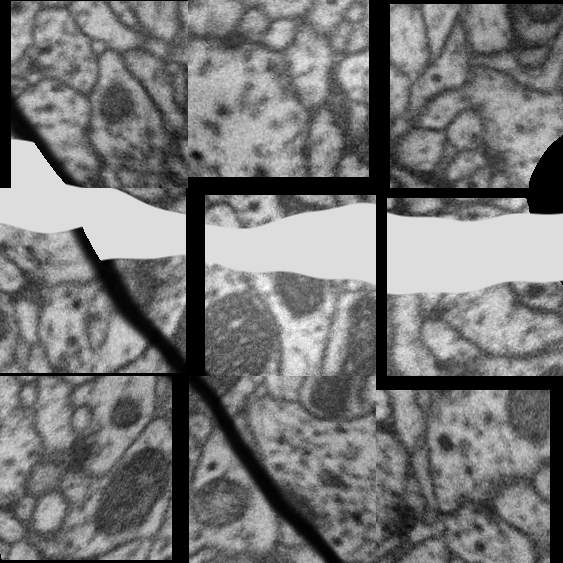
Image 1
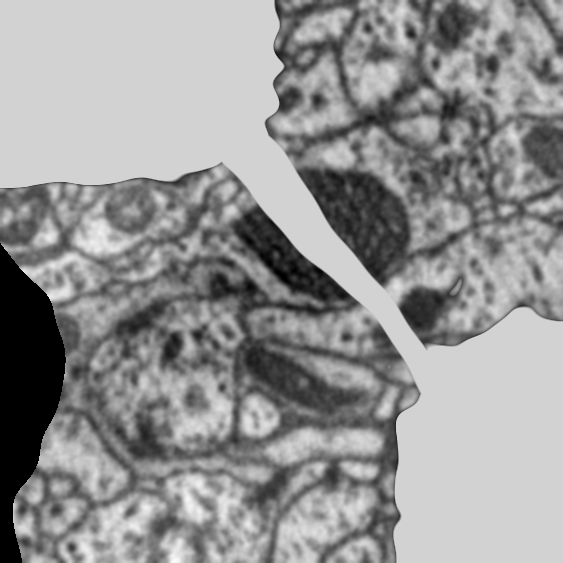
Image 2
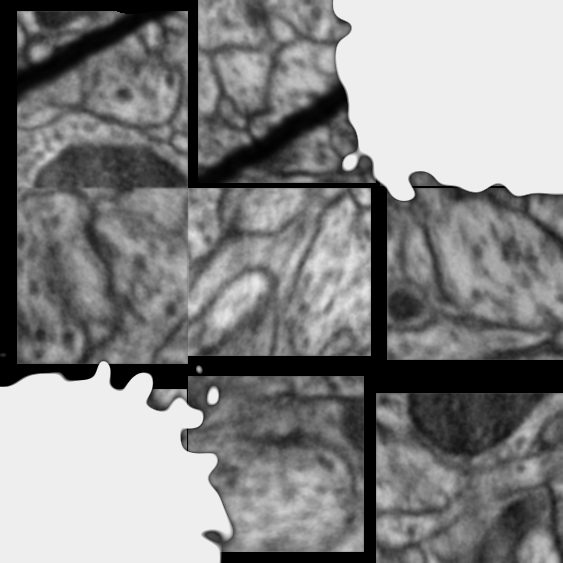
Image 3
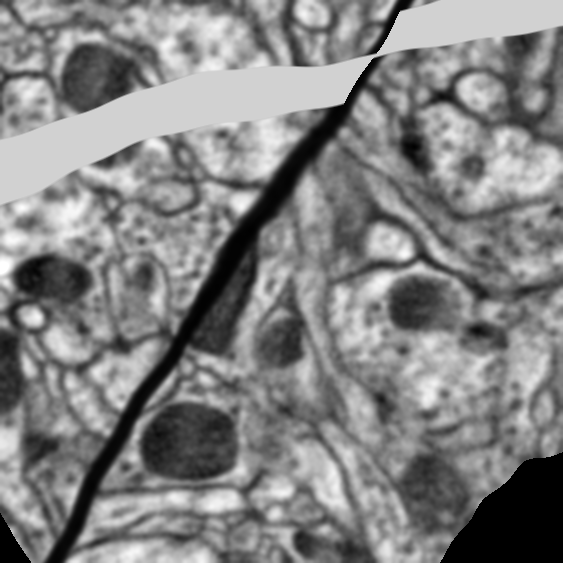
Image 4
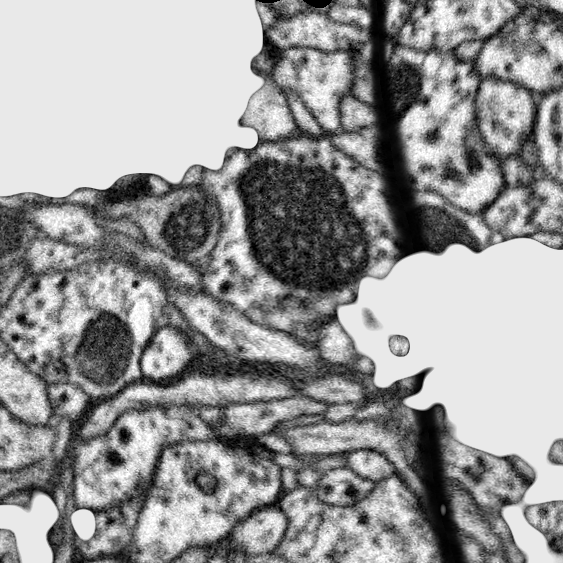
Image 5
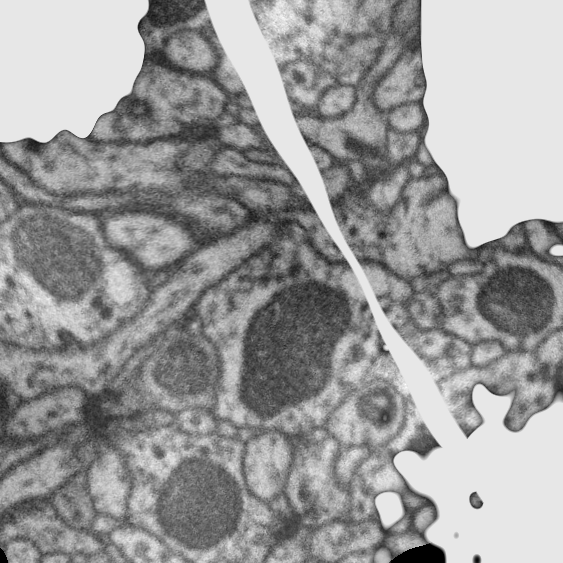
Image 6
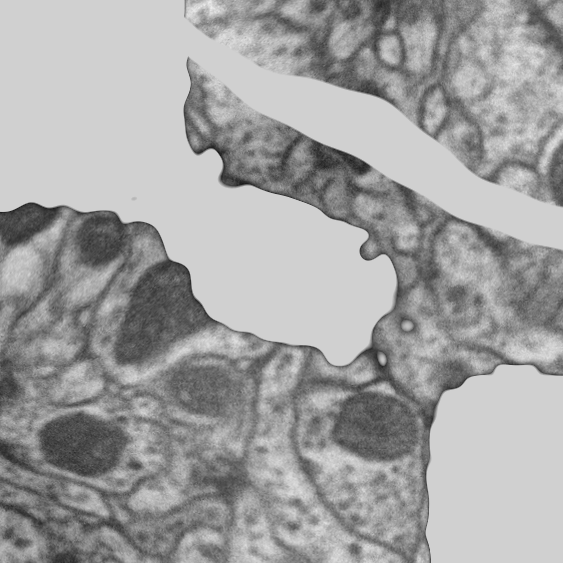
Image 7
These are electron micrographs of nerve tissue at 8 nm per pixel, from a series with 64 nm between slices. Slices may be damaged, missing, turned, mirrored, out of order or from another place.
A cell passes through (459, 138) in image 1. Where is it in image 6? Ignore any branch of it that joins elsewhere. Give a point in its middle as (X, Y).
(301, 83)

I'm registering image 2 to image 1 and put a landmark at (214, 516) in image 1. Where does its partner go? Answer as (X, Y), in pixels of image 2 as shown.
(119, 202)

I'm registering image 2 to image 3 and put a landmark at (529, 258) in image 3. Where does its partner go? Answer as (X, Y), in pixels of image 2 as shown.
(478, 262)

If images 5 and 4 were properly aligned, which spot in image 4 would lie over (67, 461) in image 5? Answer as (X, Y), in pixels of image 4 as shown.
(550, 279)

